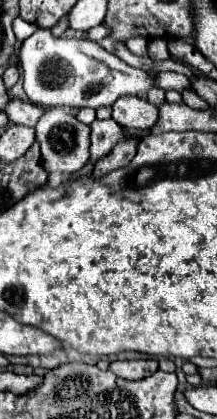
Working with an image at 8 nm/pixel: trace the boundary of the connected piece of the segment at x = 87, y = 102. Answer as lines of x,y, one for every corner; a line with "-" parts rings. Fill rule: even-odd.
36,29
20,47
20,63
24,63
22,81
24,91
30,101
38,107
112,107
116,99
124,95
144,97
152,87
164,91
186,91
192,89
188,77
180,73
156,73
154,77
144,71
130,67
114,53
106,51
102,45
90,39
74,39
74,37
52,37
48,29

